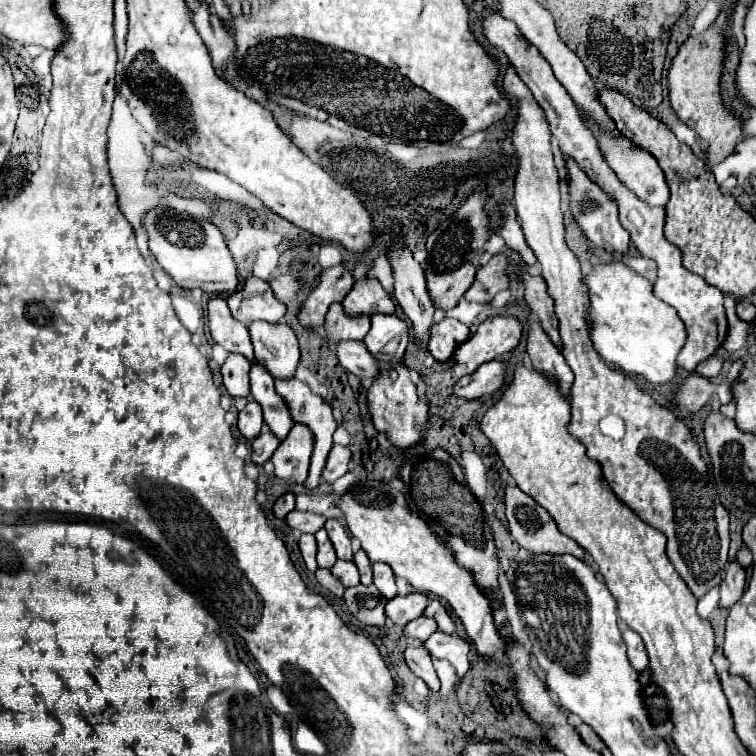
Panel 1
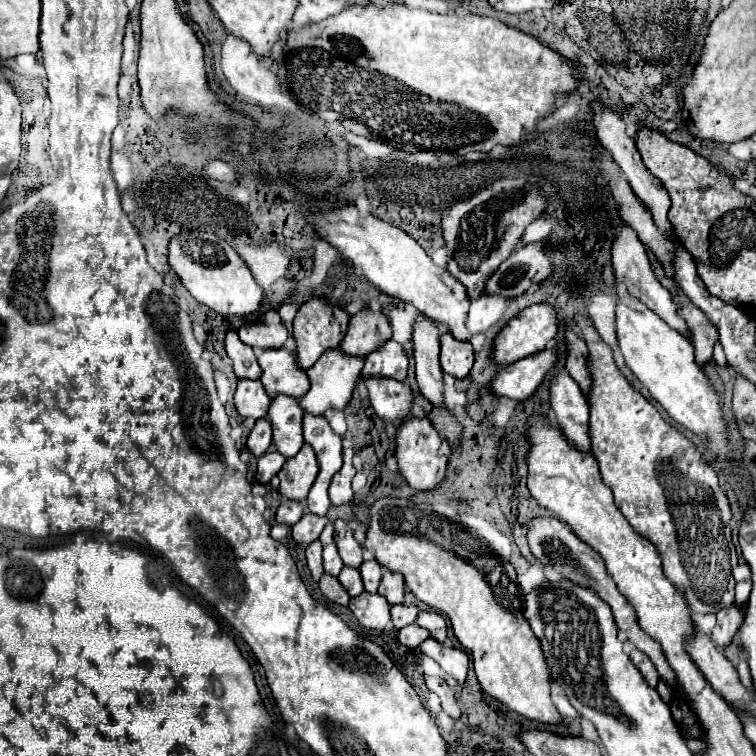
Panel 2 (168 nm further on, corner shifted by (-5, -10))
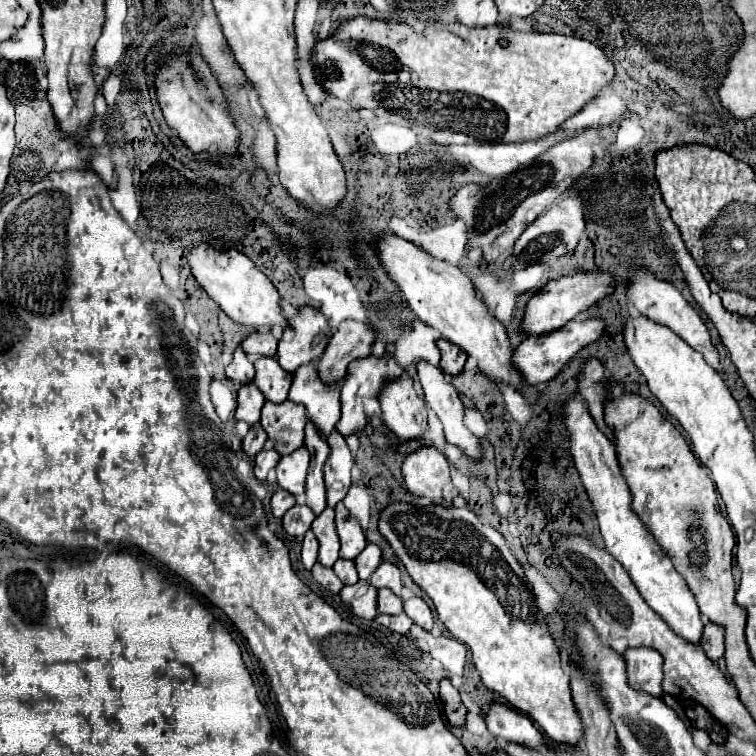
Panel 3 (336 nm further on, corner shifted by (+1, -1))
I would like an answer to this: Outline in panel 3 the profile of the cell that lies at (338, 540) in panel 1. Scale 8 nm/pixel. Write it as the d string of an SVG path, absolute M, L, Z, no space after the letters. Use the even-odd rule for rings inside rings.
M338 502L336 506L336 528L338 528L340 542L342 542L340 558L354 560L366 548L366 536L364 536L360 522L348 514L342 502Z

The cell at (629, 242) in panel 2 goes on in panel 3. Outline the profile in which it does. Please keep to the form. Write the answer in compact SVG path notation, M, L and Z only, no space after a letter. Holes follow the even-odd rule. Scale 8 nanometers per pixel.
M638 268L634 274L632 274L632 284L628 286L628 300L634 304L634 308L650 318L652 322L658 322L662 326L668 326L672 332L676 332L684 342L688 342L694 350L702 352L704 354L704 360L714 368L718 370L720 374L726 374L726 368L720 364L720 354L716 350L716 346L712 344L710 340L710 332L704 324L704 320L700 318L698 310L694 310L686 300L684 296L666 280L660 280L658 276L654 276L652 272L648 274L644 268Z

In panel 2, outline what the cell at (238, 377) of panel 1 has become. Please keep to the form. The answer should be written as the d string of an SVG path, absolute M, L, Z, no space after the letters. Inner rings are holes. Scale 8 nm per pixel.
M238 379L234 405L236 405L236 411L240 413L240 417L260 419L260 417L266 417L268 407L270 407L270 399L258 379L256 381Z

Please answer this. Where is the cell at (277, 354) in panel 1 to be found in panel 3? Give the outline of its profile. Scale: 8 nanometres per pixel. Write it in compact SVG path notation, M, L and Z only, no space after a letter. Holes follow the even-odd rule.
M258 358L254 362L256 378L254 384L270 402L284 402L292 384L292 374L284 372L276 358Z

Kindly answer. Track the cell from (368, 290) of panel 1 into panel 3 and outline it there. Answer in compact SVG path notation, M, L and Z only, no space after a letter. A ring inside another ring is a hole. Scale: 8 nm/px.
M342 322L338 332L330 336L324 354L316 364L322 382L328 386L342 382L348 374L348 364L366 358L372 350L372 342L374 332L368 330L362 322Z

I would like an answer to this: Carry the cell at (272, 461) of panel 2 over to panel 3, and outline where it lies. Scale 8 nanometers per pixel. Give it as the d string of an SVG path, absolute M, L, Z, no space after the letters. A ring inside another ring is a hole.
M272 448L262 450L262 452L254 458L254 474L256 474L256 478L264 482L266 476L268 476L268 472L278 464L278 460L280 460L280 454L278 454L276 450L272 450Z

